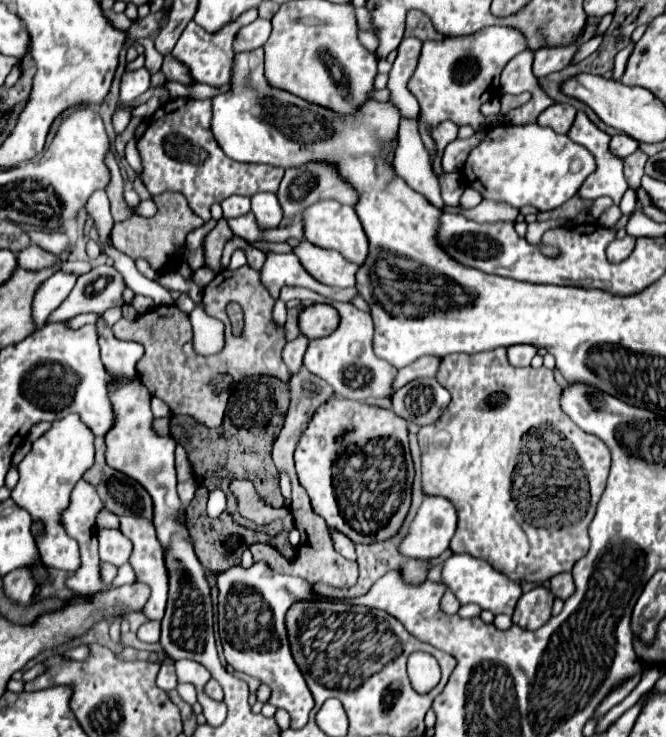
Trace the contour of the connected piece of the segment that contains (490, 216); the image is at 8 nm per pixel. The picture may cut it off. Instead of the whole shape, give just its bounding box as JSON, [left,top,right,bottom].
[443,200,517,222]

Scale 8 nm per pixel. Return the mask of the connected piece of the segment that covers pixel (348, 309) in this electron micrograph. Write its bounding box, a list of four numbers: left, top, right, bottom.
[281,286,395,400]

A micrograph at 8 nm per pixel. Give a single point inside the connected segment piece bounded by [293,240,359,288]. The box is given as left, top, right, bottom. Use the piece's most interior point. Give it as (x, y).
(328, 266)

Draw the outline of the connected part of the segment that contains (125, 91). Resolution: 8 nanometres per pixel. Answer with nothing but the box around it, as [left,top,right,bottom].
[121,68,149,102]

